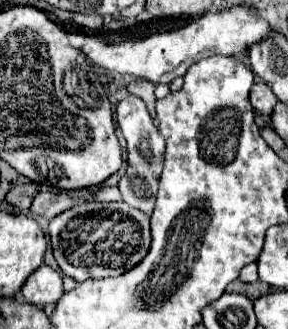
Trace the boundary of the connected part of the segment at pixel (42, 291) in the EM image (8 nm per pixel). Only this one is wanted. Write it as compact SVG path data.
M41 265L33 275L29 275L25 285L21 287L21 299L37 307L55 303L61 295L63 295L63 279L59 271L47 265Z

